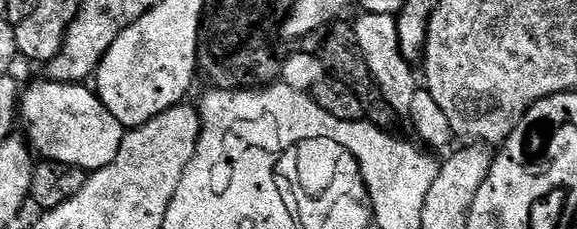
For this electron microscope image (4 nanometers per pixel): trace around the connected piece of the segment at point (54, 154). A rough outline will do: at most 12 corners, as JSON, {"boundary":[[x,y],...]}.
{"boundary":[[85,83],[21,97],[34,154],[101,169],[127,129]]}

